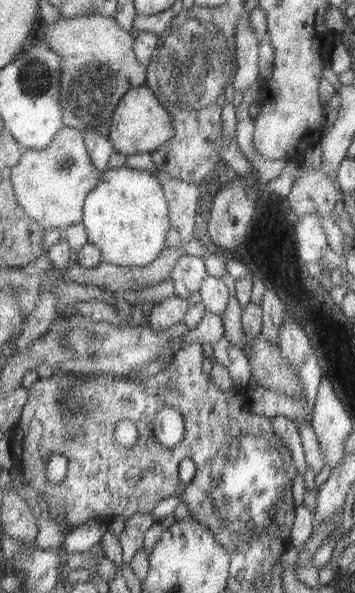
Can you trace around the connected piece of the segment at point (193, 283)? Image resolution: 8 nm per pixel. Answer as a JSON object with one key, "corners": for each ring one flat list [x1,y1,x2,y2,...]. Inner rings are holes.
{"corners":[[183,255,171,272,176,296,190,299,193,294,200,293,207,275,204,257]]}

